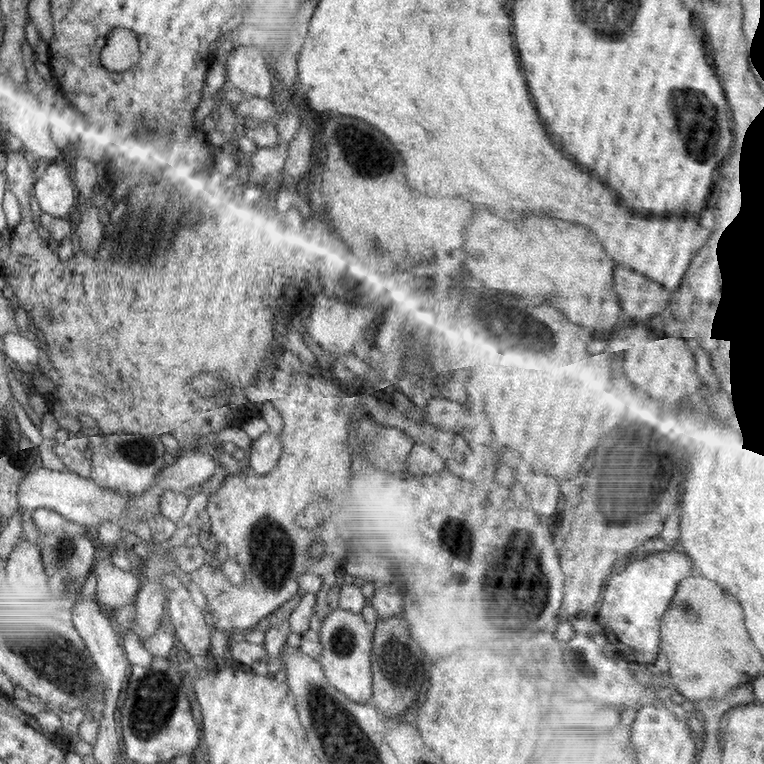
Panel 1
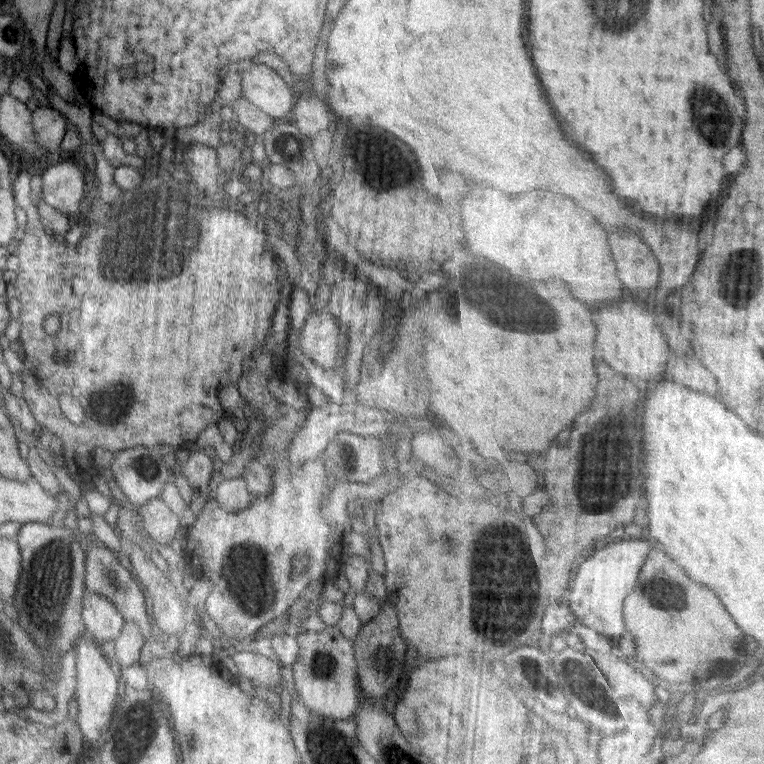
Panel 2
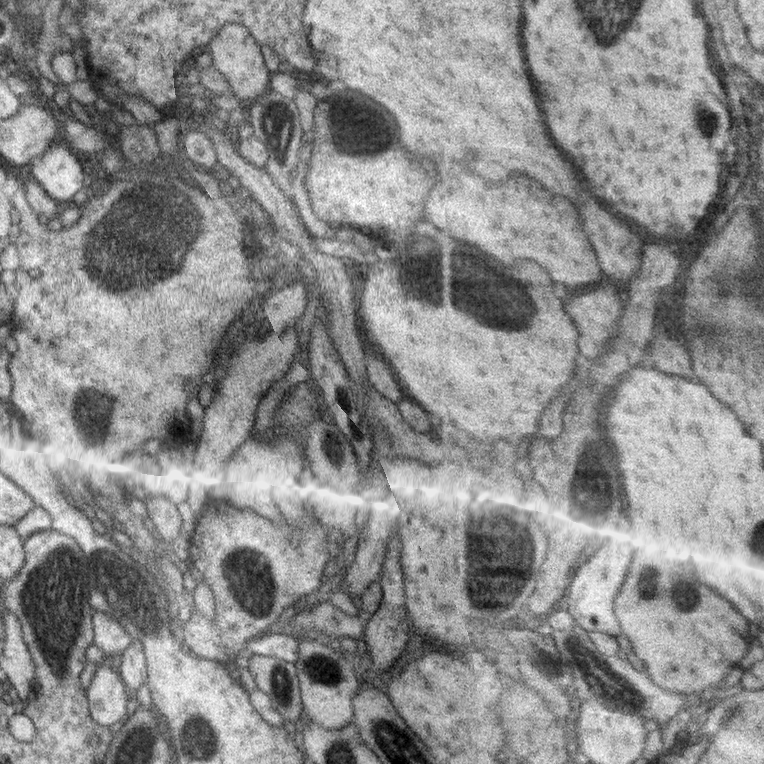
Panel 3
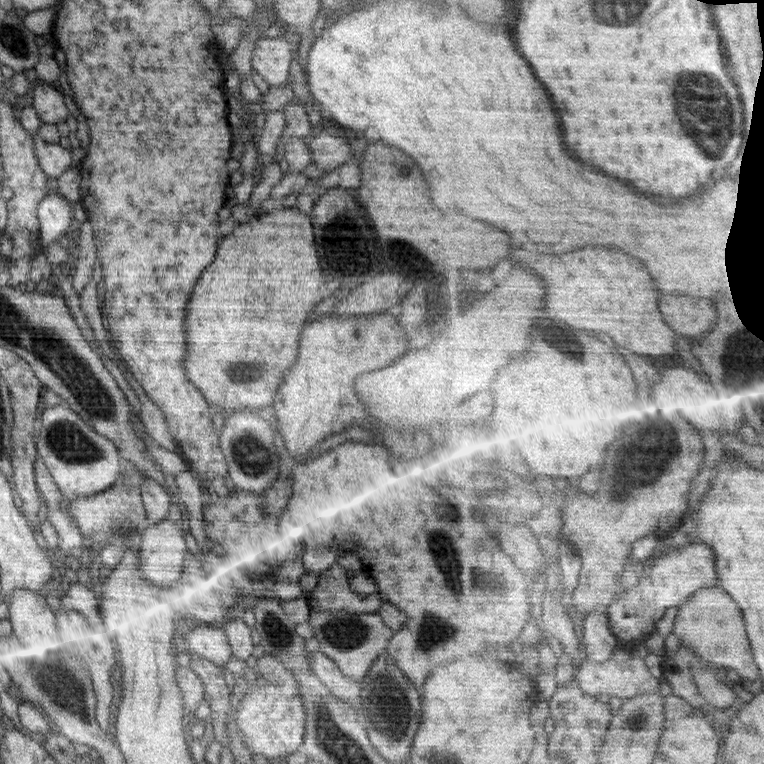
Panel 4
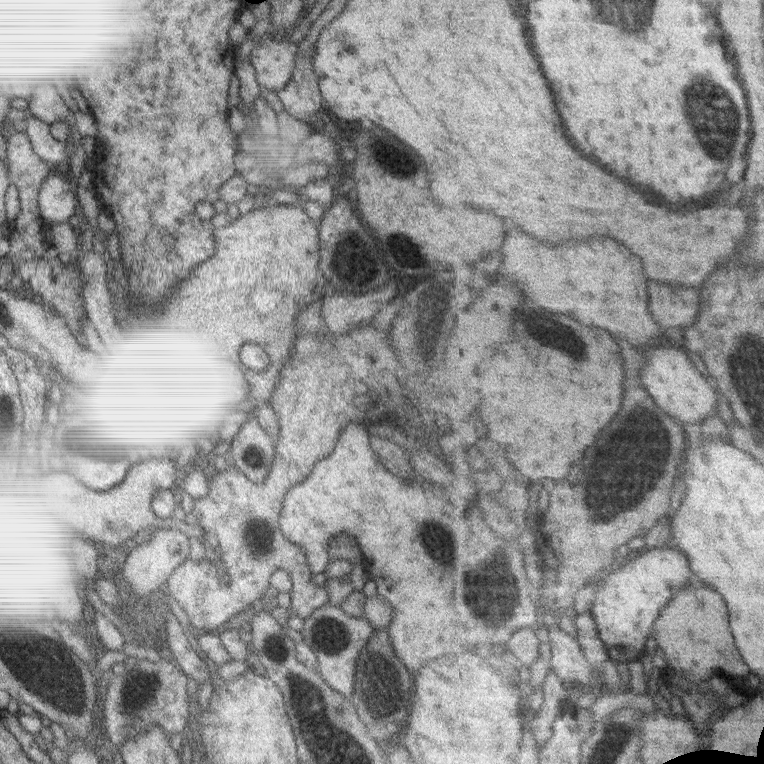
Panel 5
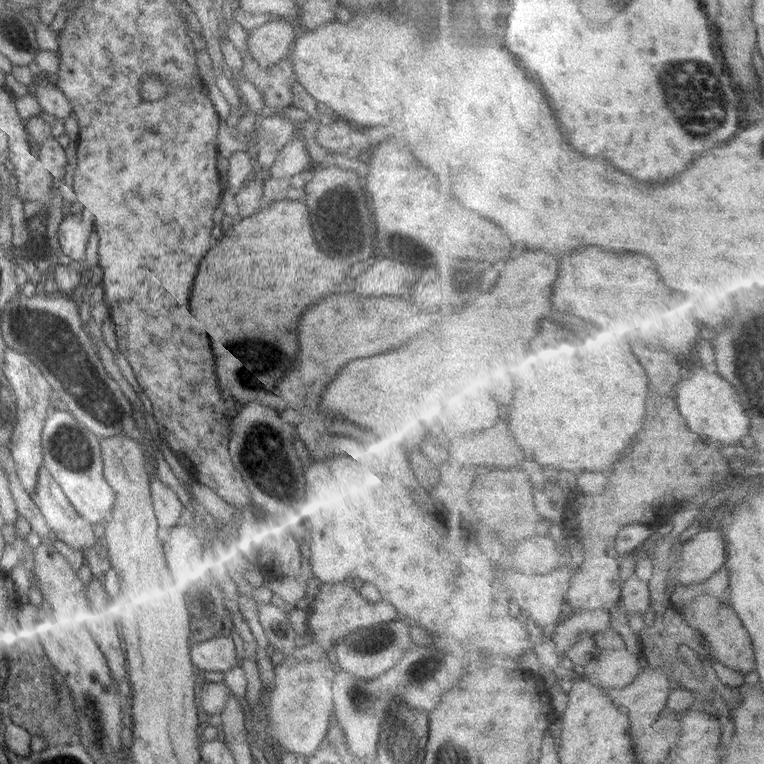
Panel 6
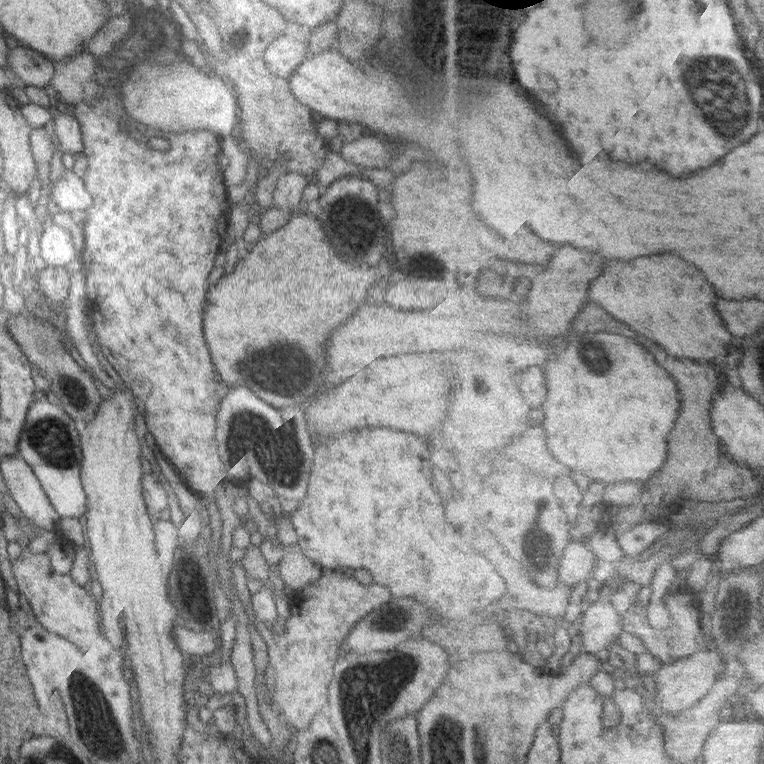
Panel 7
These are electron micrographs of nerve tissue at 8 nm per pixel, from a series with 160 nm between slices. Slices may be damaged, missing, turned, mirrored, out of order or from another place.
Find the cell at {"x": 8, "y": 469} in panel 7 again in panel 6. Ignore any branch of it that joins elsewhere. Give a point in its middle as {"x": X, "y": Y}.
{"x": 71, "y": 530}

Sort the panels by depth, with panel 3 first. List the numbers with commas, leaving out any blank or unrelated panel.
3, 2, 1, 5, 4, 6, 7

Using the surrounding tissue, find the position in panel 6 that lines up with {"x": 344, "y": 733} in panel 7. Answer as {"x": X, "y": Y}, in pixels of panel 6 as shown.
{"x": 351, "y": 750}

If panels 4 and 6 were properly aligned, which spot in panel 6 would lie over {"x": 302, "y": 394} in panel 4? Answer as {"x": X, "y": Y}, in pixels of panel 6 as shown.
{"x": 293, "y": 385}

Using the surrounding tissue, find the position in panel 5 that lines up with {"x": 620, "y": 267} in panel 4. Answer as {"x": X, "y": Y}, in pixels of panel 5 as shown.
{"x": 627, "y": 265}

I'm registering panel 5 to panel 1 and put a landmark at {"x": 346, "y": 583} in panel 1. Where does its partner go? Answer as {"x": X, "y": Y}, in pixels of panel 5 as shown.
{"x": 329, "y": 581}

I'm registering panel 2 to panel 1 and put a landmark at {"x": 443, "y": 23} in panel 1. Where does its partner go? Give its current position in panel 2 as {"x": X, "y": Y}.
{"x": 455, "y": 11}

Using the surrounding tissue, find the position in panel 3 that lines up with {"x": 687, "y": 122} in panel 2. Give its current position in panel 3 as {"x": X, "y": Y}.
{"x": 678, "y": 121}

